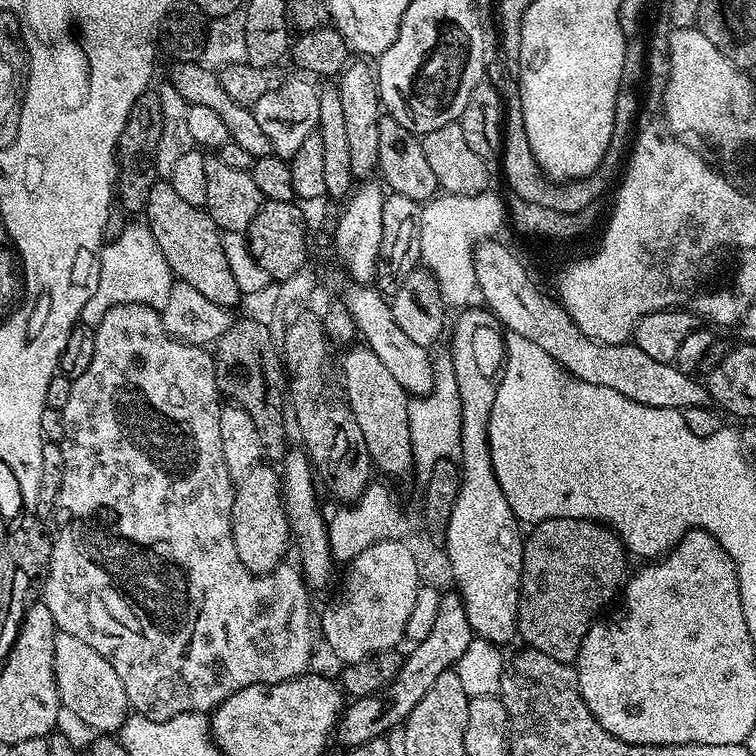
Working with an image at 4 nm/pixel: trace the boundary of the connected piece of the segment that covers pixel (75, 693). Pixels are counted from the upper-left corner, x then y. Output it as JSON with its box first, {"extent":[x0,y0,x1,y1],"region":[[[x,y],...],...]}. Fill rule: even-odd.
{"extent":[53,631,130,734],"region":[[[57,631],[53,652],[53,676],[56,679],[57,692],[60,695],[60,707],[65,713],[77,716],[96,734],[112,734],[130,715],[130,705],[126,698],[126,690],[122,690],[122,681],[114,674],[114,666],[98,654],[98,650],[90,650],[86,642],[78,642],[70,634]]]}

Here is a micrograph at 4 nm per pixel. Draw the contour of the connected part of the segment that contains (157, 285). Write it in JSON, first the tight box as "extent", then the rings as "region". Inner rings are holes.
{"extent":[80,223,174,326],"region":[[[147,223],[128,224],[112,241],[105,243],[100,249],[100,266],[94,280],[94,287],[88,293],[88,301],[82,310],[80,320],[94,326],[110,309],[119,304],[145,304],[151,308],[162,310],[170,299],[170,290],[174,277],[166,258],[162,258],[162,250],[158,250],[158,242],[154,242],[154,234]]]}

